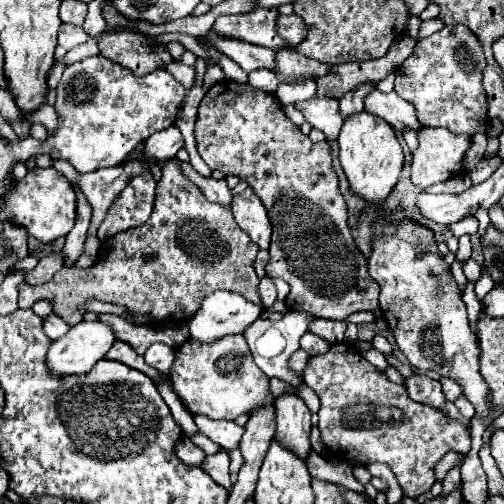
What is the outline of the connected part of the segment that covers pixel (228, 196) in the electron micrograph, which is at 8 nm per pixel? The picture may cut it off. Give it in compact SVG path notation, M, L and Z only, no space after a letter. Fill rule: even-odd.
M183 162L183 172L185 176L189 176L189 180L193 180L197 186L201 186L201 192L207 196L207 200L211 202L217 202L217 204L225 204L225 208L231 206L231 200L233 200L233 194L231 190L227 188L225 180L213 180L213 178L203 178L199 176L191 164Z

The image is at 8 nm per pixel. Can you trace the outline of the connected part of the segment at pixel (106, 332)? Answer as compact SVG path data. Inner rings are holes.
M79 322L61 340L55 340L47 352L51 376L73 376L89 372L113 346L113 330L103 322Z

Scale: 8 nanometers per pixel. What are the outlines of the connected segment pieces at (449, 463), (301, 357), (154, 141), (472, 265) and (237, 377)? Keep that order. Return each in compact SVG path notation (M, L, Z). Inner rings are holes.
M453 452L445 454L445 456L435 464L435 468L433 468L435 478L437 478L437 480L443 480L445 474L447 474L453 466L457 466L457 464L461 464L461 462L463 462L463 456L461 456L461 454L453 454Z
M299 350L299 352L295 352L293 354L293 358L291 358L291 368L297 372L297 376L301 378L303 376L303 368L305 368L305 364L307 364L307 354L303 352L303 350Z
M171 126L161 132L155 132L153 136L149 136L149 140L145 140L145 154L159 160L171 160L183 146L185 142L179 128Z
M469 258L469 260L465 260L465 264L463 264L463 272L465 272L465 276L467 276L471 282L477 282L477 278L481 276L481 266L479 266L473 258Z
M241 334L223 336L213 344L187 340L175 348L175 362L169 376L175 394L189 408L189 412L205 414L209 418L235 420L263 402L273 400L269 378L257 368L257 364L253 364L253 356L249 356L249 346Z

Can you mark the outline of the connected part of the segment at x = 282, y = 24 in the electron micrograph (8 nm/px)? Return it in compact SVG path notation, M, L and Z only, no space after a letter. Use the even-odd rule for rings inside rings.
M279 16L277 18L277 32L295 48L301 40L305 40L305 22L299 16Z

